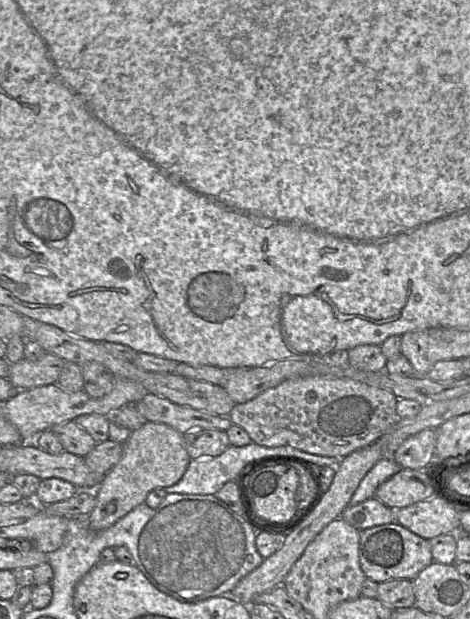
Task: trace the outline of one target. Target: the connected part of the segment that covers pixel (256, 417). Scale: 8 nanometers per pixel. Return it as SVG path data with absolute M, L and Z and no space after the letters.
M310 376L285 380L249 401L236 404L228 417L232 424L243 428L258 445L291 446L315 455L344 458L372 444L396 424L399 420L397 401L397 397L387 390L350 378Z

